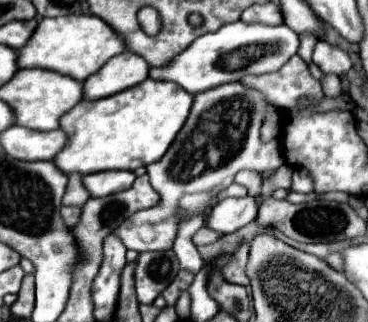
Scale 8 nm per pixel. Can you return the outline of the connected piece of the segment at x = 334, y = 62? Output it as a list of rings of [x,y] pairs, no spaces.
[[[318,39],[314,47],[312,61],[322,69],[322,73],[346,73],[352,69],[352,59],[346,51],[342,51],[336,45],[330,45],[324,39]]]

